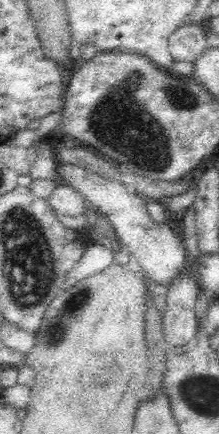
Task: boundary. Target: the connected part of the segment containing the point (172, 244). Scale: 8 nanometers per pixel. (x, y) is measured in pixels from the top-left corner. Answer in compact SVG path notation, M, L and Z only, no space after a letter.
M58 162L55 173L59 173L64 183L79 190L94 211L109 218L119 241L138 259L141 271L151 279L152 284L169 287L173 283L172 279L185 267L187 251L170 222L155 222L151 219L144 197L130 193L123 182L102 177L82 166Z

